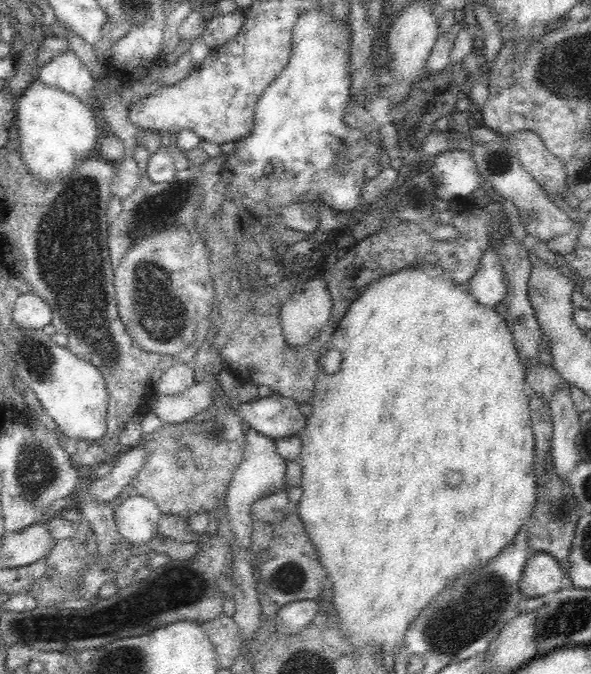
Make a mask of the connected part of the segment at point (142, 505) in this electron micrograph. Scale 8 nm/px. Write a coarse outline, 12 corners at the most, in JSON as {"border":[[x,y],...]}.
{"border":[[131,494],[114,518],[129,544],[145,547],[159,535],[161,510]]}

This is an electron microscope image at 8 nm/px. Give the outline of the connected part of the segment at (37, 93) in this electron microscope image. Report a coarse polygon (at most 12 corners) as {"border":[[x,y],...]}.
{"border":[[36,80],[14,123],[31,176],[58,182],[92,159],[89,106]]}

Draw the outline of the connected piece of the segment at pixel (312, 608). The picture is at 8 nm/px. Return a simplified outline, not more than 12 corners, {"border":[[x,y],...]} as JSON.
{"border":[[314,601],[280,608],[276,631],[282,637],[301,632],[318,612]]}

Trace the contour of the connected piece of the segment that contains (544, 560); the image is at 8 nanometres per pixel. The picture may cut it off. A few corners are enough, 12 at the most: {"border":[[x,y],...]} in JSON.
{"border":[[551,554],[526,562],[520,591],[542,598],[561,590],[565,576]]}

